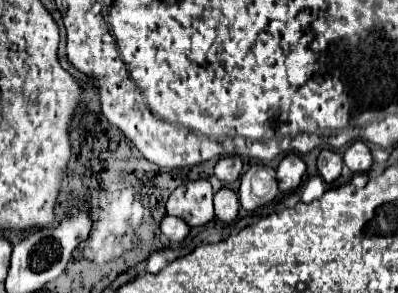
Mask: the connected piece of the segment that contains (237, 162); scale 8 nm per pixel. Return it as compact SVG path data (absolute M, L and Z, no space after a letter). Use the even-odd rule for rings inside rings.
M223 157L217 161L215 165L215 175L223 181L223 183L233 183L239 179L241 175L241 169L243 169L243 163L239 157Z

